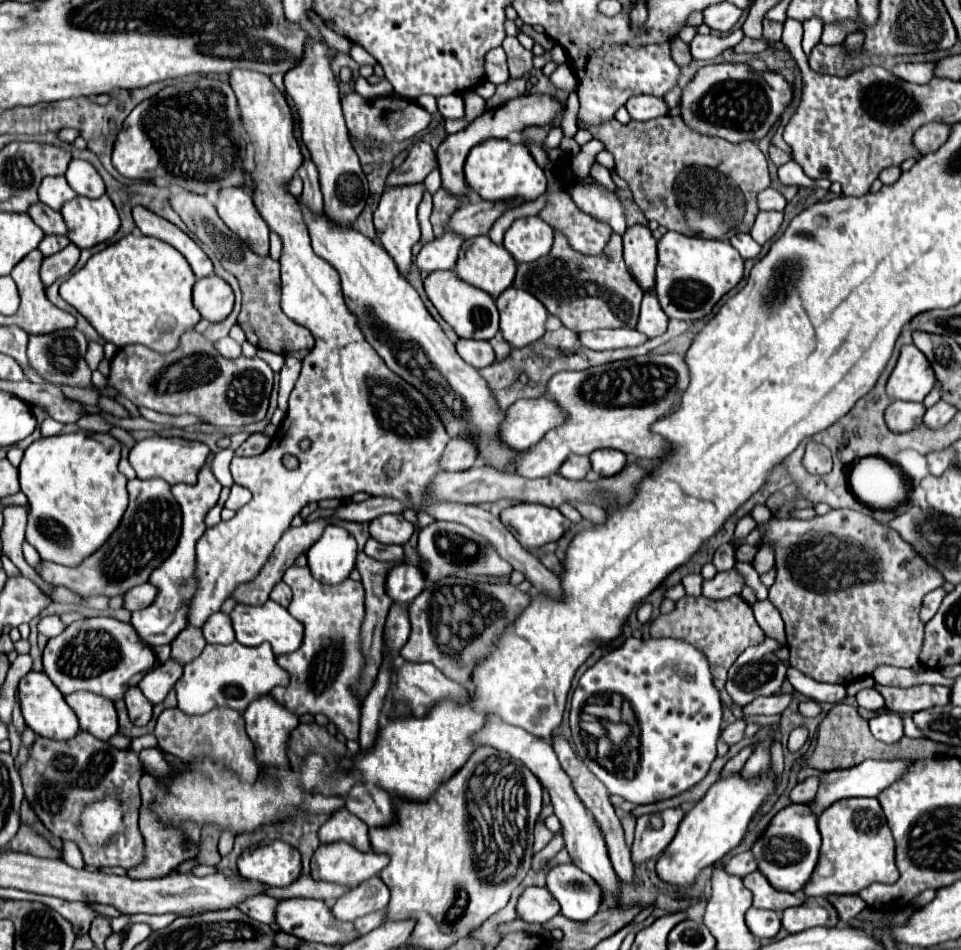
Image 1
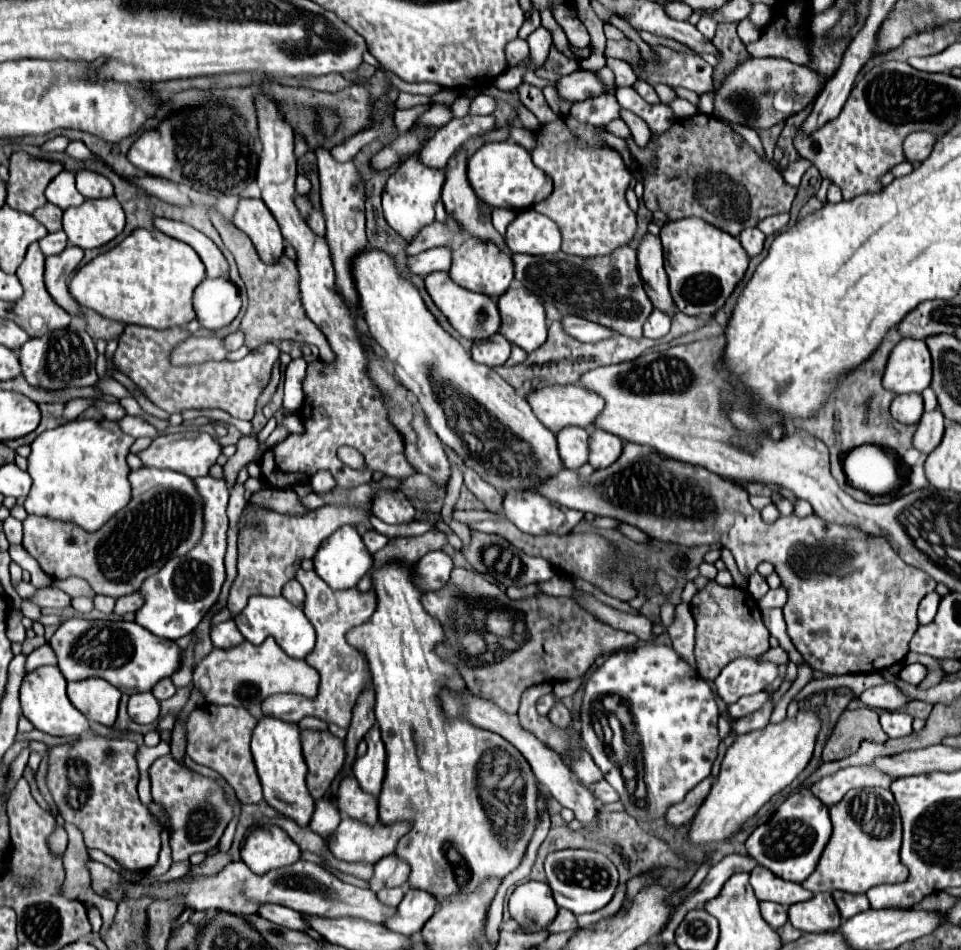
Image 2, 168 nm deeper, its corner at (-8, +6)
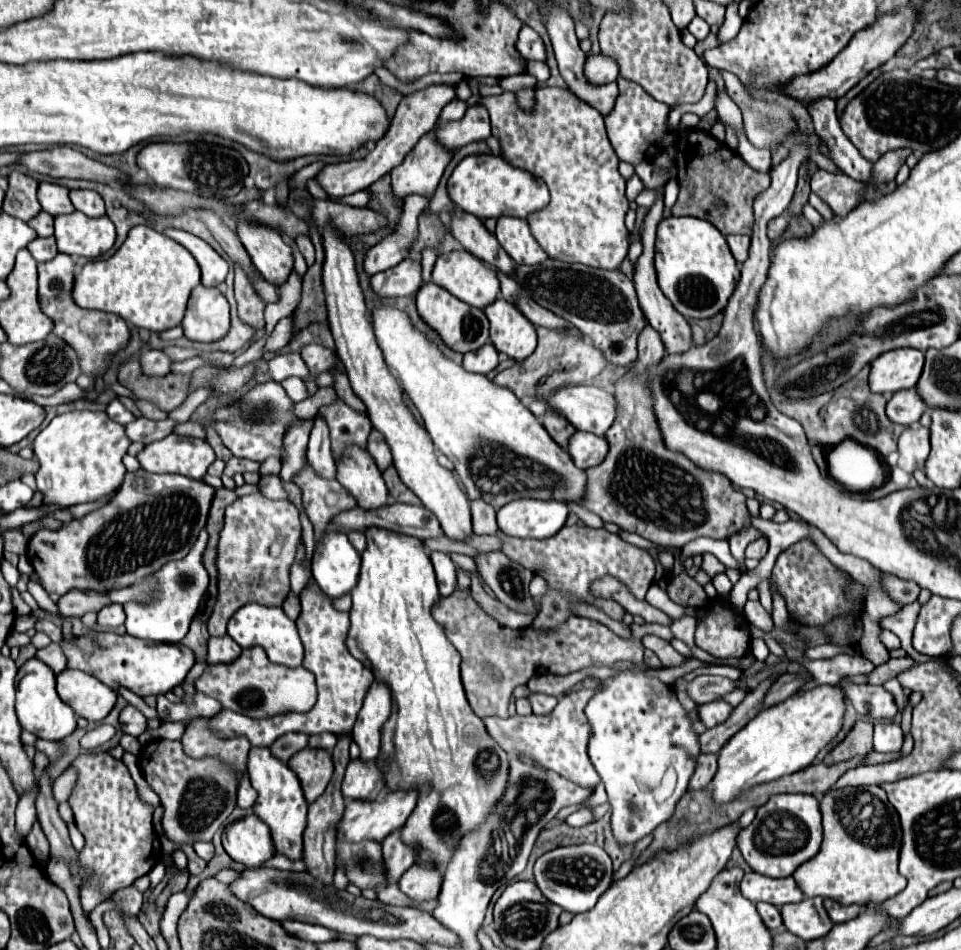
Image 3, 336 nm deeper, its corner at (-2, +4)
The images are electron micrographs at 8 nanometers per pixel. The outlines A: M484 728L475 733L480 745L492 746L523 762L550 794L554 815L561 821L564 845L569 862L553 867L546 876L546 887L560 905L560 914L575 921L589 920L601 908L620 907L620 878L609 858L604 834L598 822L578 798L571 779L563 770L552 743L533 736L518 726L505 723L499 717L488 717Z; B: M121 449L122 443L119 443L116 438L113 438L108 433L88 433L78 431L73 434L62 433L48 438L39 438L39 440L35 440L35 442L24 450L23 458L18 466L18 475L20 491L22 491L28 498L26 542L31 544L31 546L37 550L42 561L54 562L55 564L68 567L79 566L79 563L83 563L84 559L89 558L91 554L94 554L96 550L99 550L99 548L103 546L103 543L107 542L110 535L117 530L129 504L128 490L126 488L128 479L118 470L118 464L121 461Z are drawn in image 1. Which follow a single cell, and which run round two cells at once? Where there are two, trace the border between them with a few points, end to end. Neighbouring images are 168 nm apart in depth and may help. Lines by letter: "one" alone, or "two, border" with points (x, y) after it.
A: two, border (569, 862), (584, 871), (601, 890), (599, 905), (601, 907)
B: one

